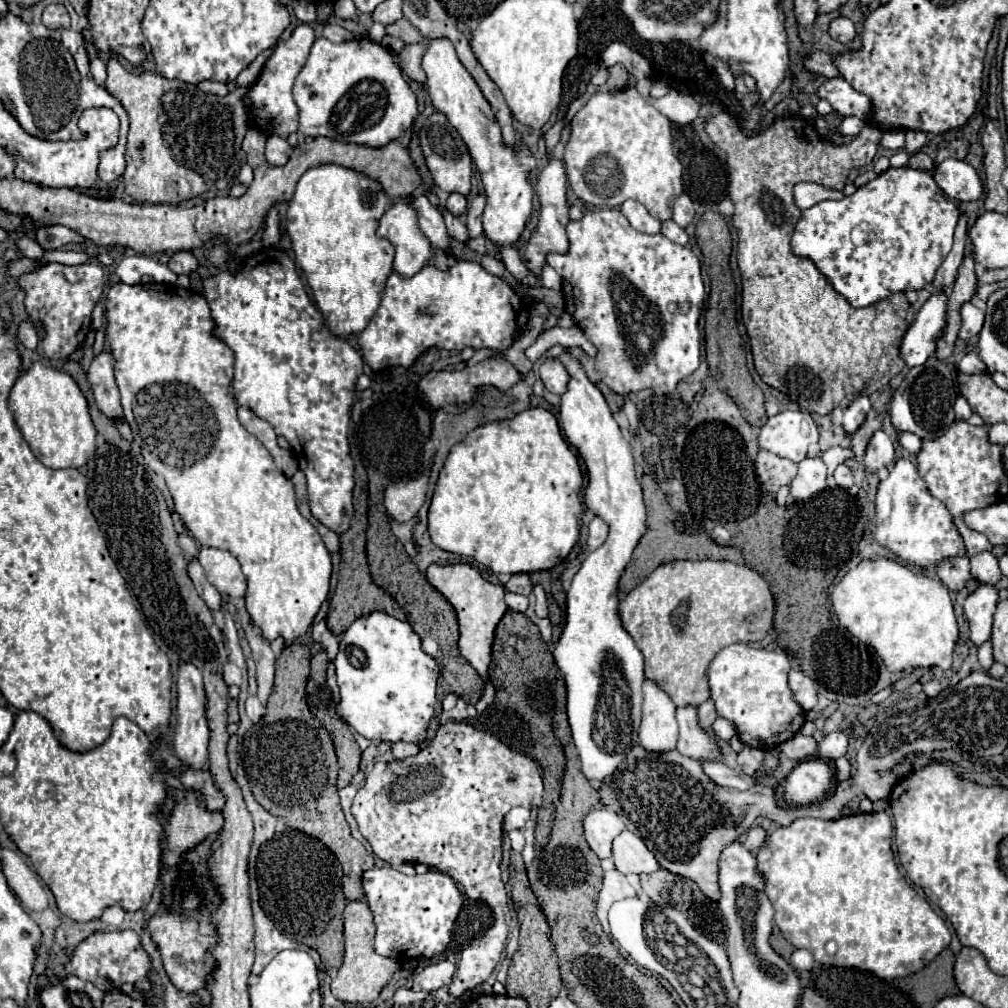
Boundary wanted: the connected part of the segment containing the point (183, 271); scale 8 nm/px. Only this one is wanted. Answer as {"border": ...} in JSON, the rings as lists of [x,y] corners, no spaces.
{"border":[[[179,251],[171,257],[167,267],[177,275],[189,275],[193,269],[197,269],[197,259],[189,251]]]}

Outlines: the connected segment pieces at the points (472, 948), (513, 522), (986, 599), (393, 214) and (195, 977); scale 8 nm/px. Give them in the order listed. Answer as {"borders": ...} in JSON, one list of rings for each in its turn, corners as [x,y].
{"borders":[[[[449,719],[439,727],[435,739],[417,755],[401,761],[393,759],[391,763],[375,763],[373,771],[365,779],[365,785],[357,791],[353,799],[351,813],[359,825],[361,835],[371,843],[373,853],[379,859],[393,867],[399,867],[401,863],[423,863],[431,869],[447,873],[465,887],[469,899],[485,901],[487,907],[493,911],[493,925],[483,933],[483,937],[475,939],[469,947],[461,951],[459,967],[463,967],[465,971],[455,971],[455,977],[449,985],[451,997],[461,997],[465,991],[471,991],[477,985],[485,983],[495,965],[501,961],[501,953],[505,949],[505,939],[509,933],[507,893],[499,871],[499,861],[503,853],[503,817],[515,805],[539,807],[541,795],[543,779],[537,763],[531,757],[509,749],[499,739],[477,731],[469,723]]],[[[535,407],[503,423],[475,429],[451,449],[429,507],[429,535],[439,549],[471,557],[493,573],[515,575],[553,569],[567,559],[579,541],[579,519],[585,511],[581,489],[579,459],[563,439],[555,415]]],[[[979,583],[977,589],[965,599],[963,609],[971,627],[971,641],[975,645],[981,645],[991,637],[991,625],[997,603],[999,591],[989,583]]],[[[401,197],[393,201],[393,205],[379,221],[377,235],[393,243],[393,269],[403,277],[415,275],[431,259],[431,245],[429,239],[419,231],[417,211],[413,211],[411,197]]],[[[167,909],[167,911],[151,917],[147,929],[161,953],[161,961],[163,961],[165,973],[171,979],[171,983],[185,993],[195,993],[195,991],[203,989],[205,977],[213,969],[213,959],[209,955],[209,949],[215,945],[215,937],[211,939],[211,937],[201,935],[197,921],[183,917],[183,913],[173,911],[173,909]]]]}

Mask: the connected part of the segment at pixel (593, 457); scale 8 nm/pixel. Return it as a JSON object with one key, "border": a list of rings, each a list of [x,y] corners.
{"border":[[[569,349],[559,355],[559,361],[569,371],[569,385],[565,395],[561,395],[560,425],[567,441],[585,459],[589,473],[585,505],[609,525],[609,537],[583,561],[573,577],[567,591],[565,627],[553,657],[558,671],[565,677],[567,716],[583,773],[593,787],[601,787],[603,779],[613,775],[623,763],[627,751],[639,743],[641,687],[645,681],[643,655],[621,627],[617,615],[617,583],[645,533],[645,505],[641,485],[635,477],[631,445],[623,439],[603,393],[587,379],[581,361]]]}

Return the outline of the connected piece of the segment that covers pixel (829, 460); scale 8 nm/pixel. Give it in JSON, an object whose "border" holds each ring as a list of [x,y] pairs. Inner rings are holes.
{"border":[[[833,447],[825,451],[823,456],[823,461],[828,467],[827,471],[831,471],[828,473],[827,477],[827,483],[831,486],[833,483],[833,471],[835,471],[836,466],[844,462],[844,457],[846,460],[846,458],[853,458],[854,455],[849,447]]]}

